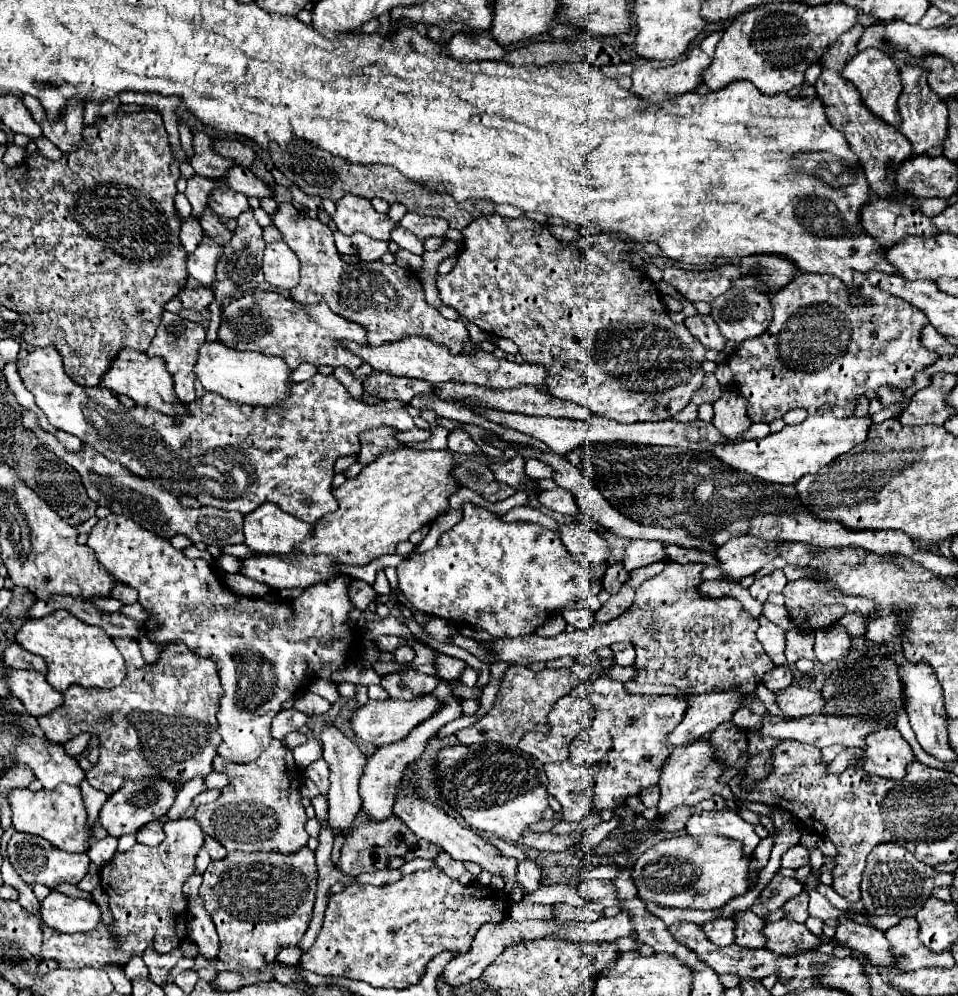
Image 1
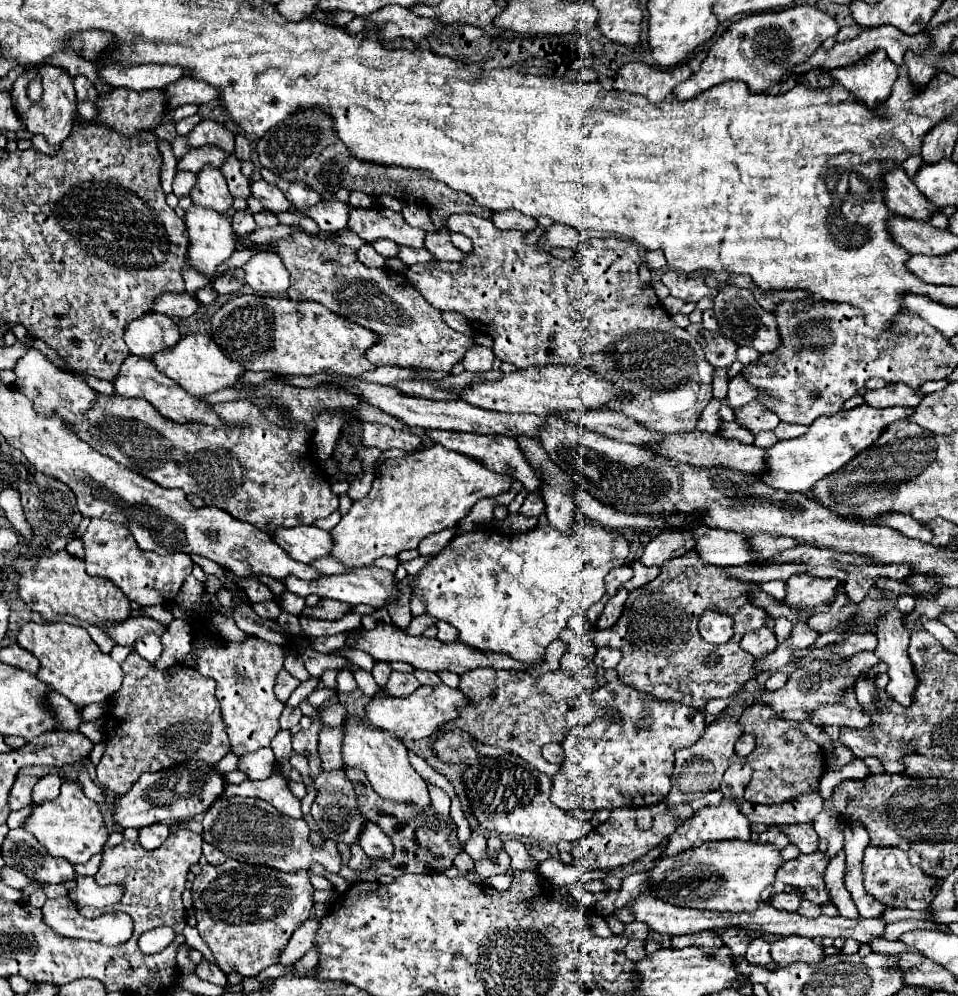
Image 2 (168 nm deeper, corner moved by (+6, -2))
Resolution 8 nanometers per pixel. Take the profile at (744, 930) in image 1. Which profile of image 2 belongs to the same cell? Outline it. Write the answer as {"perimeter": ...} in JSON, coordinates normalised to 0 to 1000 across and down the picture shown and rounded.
{"perimeter":[[[786,941],[780,953],[780,965],[786,969],[796,969],[796,971],[807,971],[807,963],[803,959],[803,945],[796,941]]]}

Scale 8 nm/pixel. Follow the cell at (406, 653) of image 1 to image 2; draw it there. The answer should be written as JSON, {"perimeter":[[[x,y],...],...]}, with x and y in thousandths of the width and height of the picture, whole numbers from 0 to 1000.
{"perimeter":[[[394,664],[391,666],[391,670],[389,670],[389,680],[391,680],[391,684],[394,684],[394,688],[400,692],[400,688],[404,686],[404,682],[406,682],[406,678],[410,676],[410,672],[408,672],[408,668],[402,664]]]}

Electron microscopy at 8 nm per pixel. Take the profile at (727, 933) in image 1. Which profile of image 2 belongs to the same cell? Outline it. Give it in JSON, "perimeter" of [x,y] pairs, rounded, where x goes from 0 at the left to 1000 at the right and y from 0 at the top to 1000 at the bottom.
{"perimeter":[[[761,931],[761,933],[755,933],[751,937],[753,945],[757,951],[763,953],[765,959],[778,959],[780,955],[780,947],[784,943],[784,937],[778,935],[778,933],[769,933],[769,931]]]}

